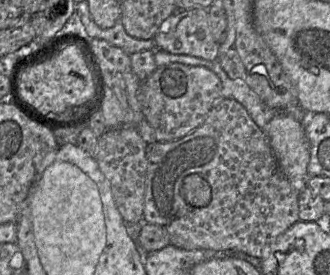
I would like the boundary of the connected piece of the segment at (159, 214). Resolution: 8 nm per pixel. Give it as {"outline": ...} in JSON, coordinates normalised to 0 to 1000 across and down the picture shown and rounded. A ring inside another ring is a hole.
{"outline":[[[673,353],[664,367],[658,367],[624,422],[618,444],[564,495],[527,513],[476,513],[461,524],[461,531],[445,535],[442,687],[433,807],[494,825],[512,855],[515,891],[536,902],[558,909],[709,909],[788,942],[806,938],[836,873],[885,818],[906,804],[906,702],[909,698],[900,698],[882,676],[876,655],[848,615],[800,476],[767,440],[739,385],[703,356]],[[585,629],[606,633],[636,669],[642,716],[636,738],[621,753],[585,753],[573,745],[548,709],[555,651],[567,636]]]}

